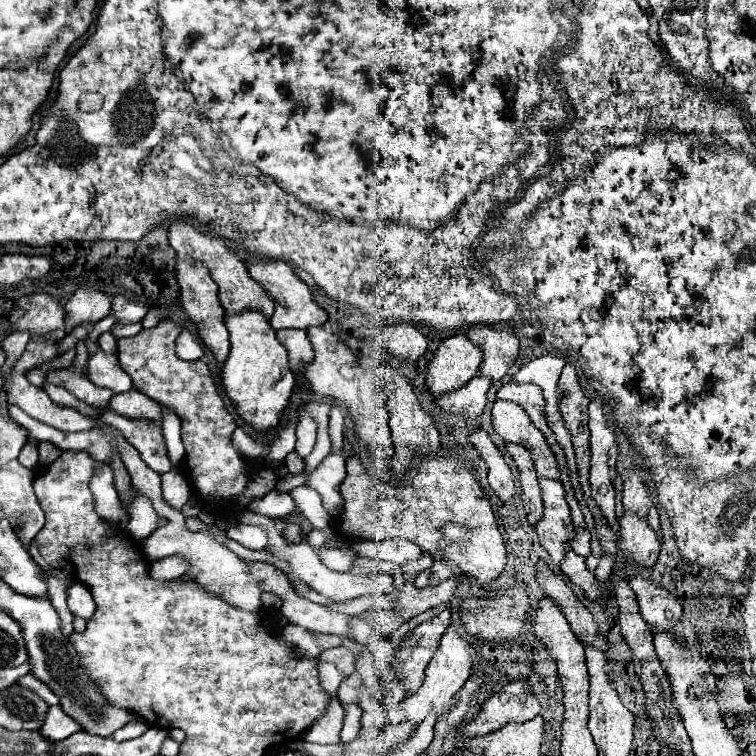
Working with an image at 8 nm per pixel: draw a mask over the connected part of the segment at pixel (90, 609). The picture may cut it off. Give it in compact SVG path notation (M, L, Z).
M72 582L68 586L68 608L72 610L74 616L80 616L84 620L92 618L96 604L92 600L90 590L82 582Z

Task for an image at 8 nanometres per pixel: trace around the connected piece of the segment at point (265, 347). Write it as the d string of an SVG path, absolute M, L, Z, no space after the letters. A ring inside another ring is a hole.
M242 310L238 314L226 314L224 316L224 324L230 332L230 354L222 366L222 386L226 390L226 394L232 398L232 402L236 404L236 410L238 414L250 422L256 430L270 430L278 424L278 418L282 414L282 410L288 406L288 400L290 400L290 394L292 394L292 388L296 384L296 376L294 372L290 370L288 366L288 354L286 354L286 348L278 342L274 330L270 328L266 316L262 316L258 310Z

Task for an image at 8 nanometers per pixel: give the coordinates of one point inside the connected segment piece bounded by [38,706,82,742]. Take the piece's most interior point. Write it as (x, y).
(58, 726)

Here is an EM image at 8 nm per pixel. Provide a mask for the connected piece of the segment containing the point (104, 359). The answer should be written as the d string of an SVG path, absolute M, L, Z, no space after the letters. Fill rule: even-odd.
M96 350L94 354L90 354L88 366L86 366L86 378L96 386L110 388L114 394L128 392L132 388L132 380L120 368L116 354L106 354L102 350Z

